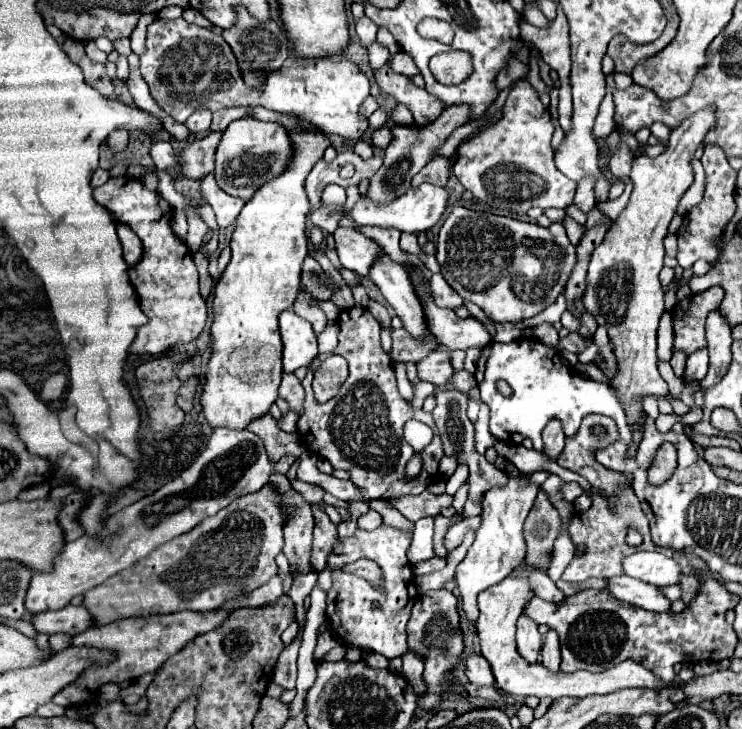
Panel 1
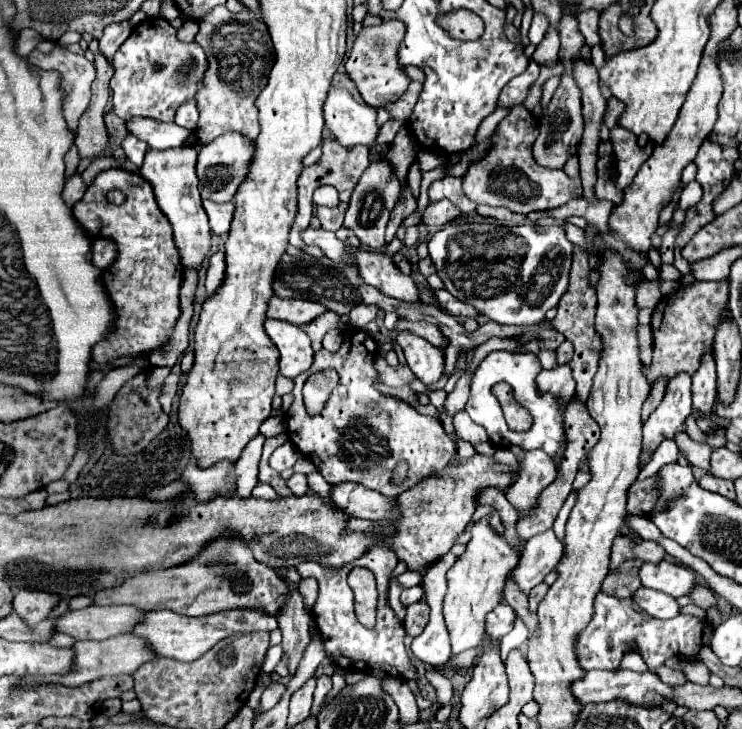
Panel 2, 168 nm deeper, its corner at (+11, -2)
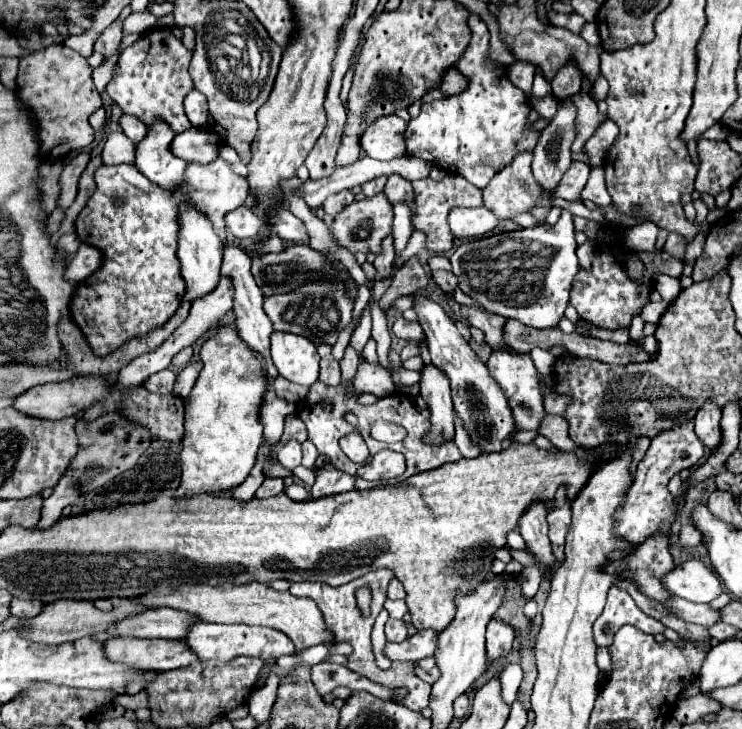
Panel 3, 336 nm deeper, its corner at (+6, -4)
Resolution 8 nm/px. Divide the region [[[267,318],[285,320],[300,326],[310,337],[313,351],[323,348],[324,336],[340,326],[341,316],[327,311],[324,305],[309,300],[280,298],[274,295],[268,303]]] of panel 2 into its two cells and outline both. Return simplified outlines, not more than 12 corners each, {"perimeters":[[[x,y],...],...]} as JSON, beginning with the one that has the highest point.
{"perimeters":[[[280,298],[268,303],[267,318],[311,322],[327,312],[309,300]],[[327,311],[300,325],[313,351],[323,348],[324,336],[340,326],[341,316]]]}

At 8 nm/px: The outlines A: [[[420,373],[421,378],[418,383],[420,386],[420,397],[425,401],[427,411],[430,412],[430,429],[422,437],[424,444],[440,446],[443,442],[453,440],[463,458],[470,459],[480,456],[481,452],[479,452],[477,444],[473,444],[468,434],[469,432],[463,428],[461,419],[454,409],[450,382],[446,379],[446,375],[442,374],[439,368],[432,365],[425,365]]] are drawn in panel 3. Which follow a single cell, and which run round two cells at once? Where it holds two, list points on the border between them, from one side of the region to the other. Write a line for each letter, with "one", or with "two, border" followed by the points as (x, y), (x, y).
A: two, border (454, 409), (452, 411), (454, 420), (453, 440)

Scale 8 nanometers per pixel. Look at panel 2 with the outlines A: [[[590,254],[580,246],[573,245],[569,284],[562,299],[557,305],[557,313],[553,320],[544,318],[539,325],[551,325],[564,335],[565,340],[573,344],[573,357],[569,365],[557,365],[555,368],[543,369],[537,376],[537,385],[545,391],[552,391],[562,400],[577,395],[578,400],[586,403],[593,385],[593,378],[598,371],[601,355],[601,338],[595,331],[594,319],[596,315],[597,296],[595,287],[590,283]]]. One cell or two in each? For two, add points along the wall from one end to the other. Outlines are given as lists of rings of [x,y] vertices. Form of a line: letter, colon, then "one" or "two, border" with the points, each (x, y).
A: two, border (569, 364), (571, 375), (575, 382), (575, 394)

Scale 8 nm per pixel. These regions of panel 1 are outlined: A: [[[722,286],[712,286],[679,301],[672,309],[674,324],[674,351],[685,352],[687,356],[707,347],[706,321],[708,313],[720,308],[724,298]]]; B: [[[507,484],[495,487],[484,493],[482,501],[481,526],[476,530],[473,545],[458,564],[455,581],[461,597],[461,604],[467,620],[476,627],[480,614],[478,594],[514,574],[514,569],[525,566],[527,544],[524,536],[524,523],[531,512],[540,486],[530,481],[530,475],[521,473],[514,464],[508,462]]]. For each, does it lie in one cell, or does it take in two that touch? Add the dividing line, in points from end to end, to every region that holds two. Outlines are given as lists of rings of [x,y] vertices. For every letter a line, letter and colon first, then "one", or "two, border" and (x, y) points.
A: one
B: one

